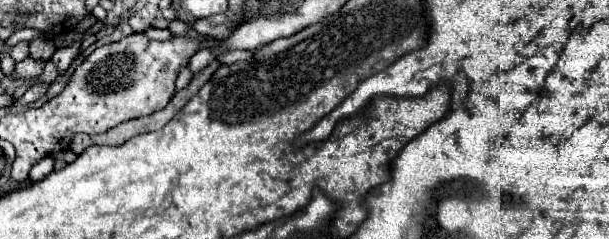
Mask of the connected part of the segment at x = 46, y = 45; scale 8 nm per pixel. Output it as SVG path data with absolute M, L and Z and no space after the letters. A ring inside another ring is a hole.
M33 39L31 41L31 57L35 57L35 59L51 59L51 55L55 53L55 45L53 43L49 43L49 41L45 41L45 39Z

